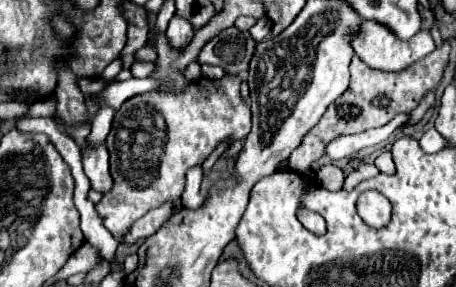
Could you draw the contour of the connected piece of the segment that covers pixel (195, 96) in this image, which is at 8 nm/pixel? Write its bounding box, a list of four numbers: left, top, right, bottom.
[96,78,250,242]

